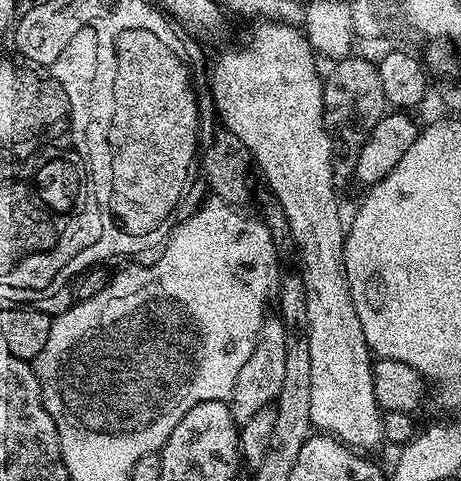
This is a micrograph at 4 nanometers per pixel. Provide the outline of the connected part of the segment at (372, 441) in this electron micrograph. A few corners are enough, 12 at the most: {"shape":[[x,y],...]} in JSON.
{"shape":[[259,18],[211,68],[222,127],[299,251],[309,414],[385,440],[306,31]]}

